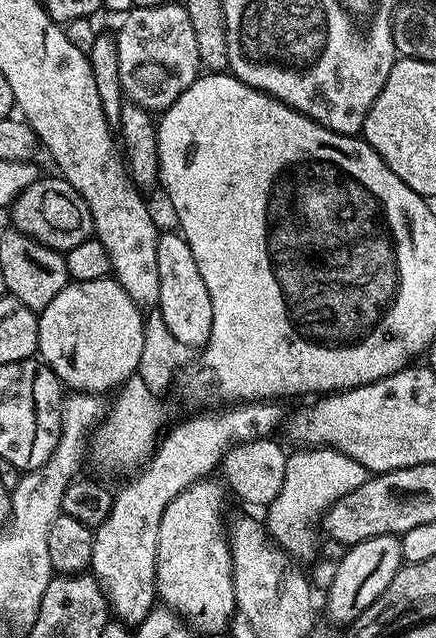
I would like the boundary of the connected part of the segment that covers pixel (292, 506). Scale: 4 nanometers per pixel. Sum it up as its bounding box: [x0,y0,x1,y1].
[264,445,368,565]

